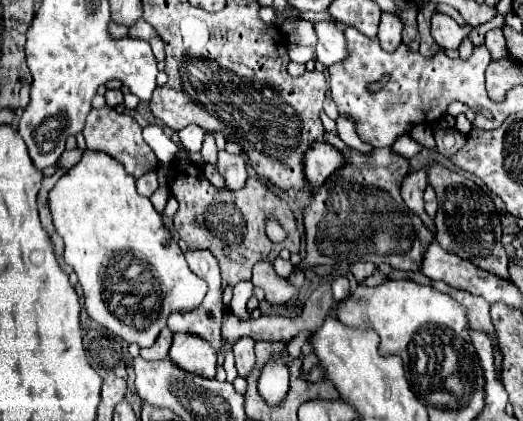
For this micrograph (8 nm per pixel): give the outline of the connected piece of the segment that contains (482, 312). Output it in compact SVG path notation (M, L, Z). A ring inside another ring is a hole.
M432 281L432 285L444 293L448 293L452 299L456 299L464 309L466 309L466 317L468 317L468 327L470 329L480 329L492 335L492 345L494 345L494 361L496 361L496 369L500 367L500 353L496 349L496 335L492 329L492 321L490 321L490 305L482 299L476 297L472 293L464 293L462 289L452 289L450 285L442 283L442 281Z

